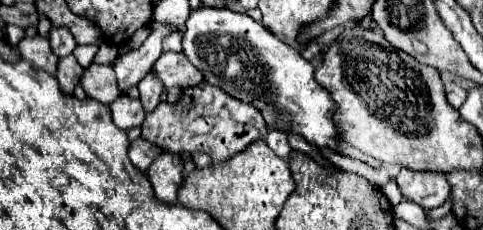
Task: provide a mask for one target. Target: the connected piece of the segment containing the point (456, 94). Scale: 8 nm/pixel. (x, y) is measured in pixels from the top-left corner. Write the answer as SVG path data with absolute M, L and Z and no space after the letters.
M447 83L445 85L445 93L447 93L447 101L459 109L463 105L463 97L467 97L467 91L463 87L459 87L457 83Z

